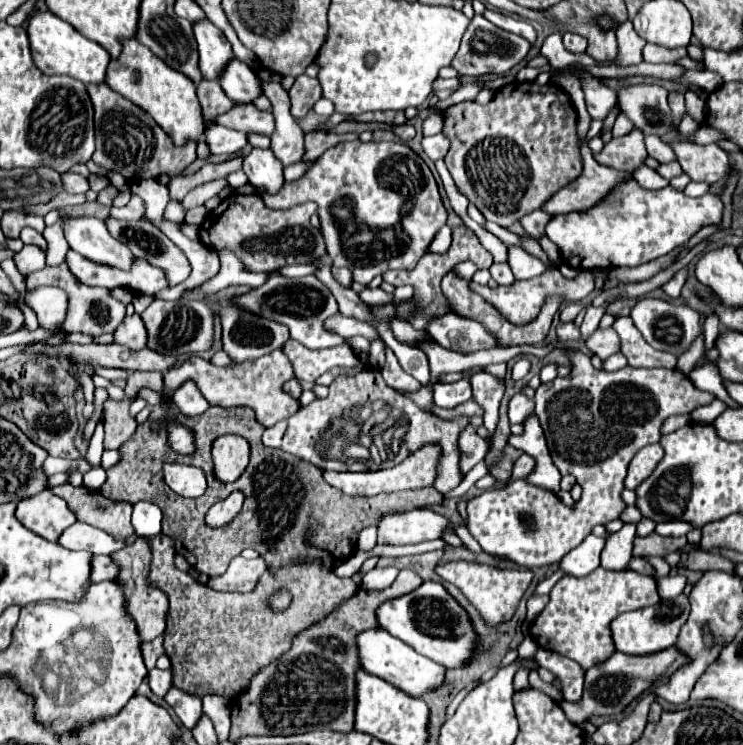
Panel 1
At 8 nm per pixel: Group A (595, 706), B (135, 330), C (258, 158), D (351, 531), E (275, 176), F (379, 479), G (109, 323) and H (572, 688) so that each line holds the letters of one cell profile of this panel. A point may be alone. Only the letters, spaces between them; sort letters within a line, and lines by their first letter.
A
B
C E
D
F
G
H

